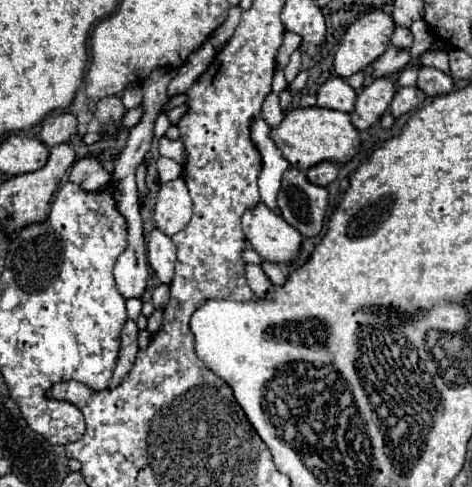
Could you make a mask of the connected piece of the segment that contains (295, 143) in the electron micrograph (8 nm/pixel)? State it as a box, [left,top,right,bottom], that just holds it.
[270,106,360,170]

